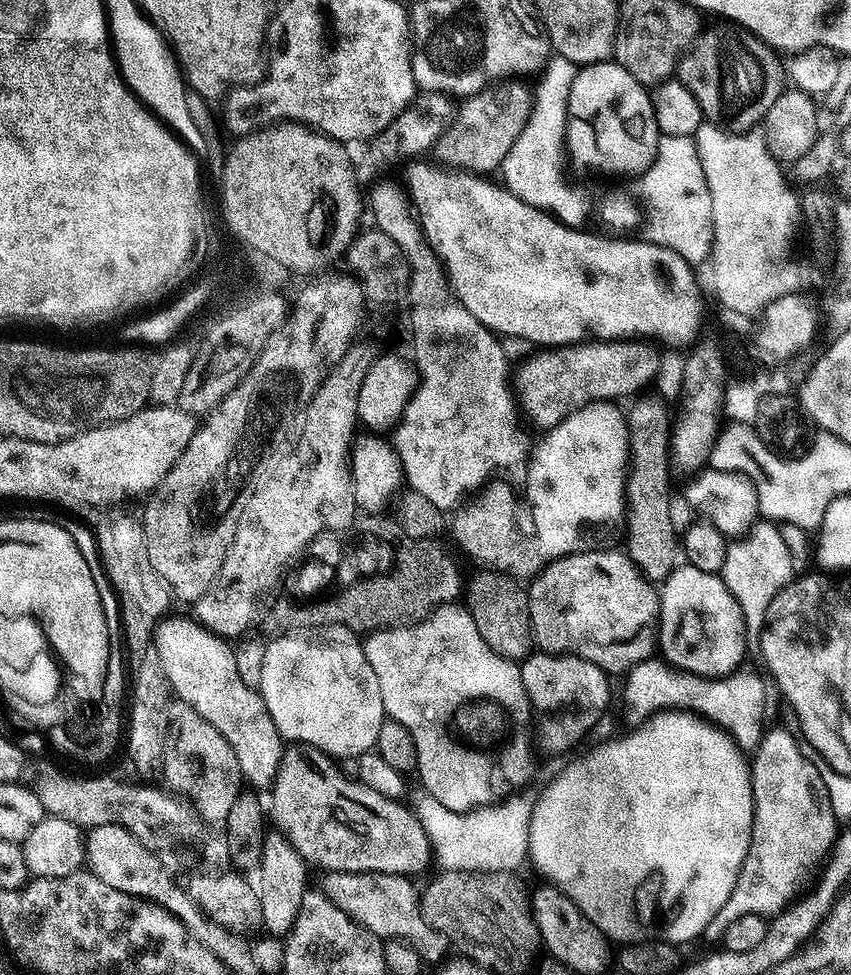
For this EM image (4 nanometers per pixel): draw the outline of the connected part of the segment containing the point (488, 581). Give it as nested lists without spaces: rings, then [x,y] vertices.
[[[484,575],[488,576],[478,577],[473,584],[471,581],[466,594],[468,613],[474,618],[474,626],[478,626],[478,634],[486,638],[486,646],[490,646],[490,650],[502,654],[508,660],[523,661],[525,656],[533,655],[534,652],[528,593],[516,585],[519,583],[511,575]]]

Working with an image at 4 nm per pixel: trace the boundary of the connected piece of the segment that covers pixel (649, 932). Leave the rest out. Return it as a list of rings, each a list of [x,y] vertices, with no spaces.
[[[660,710],[652,714],[644,724],[630,732],[630,736],[617,735],[599,743],[596,750],[574,763],[562,776],[558,777],[532,806],[532,821],[528,835],[528,855],[532,862],[559,886],[567,896],[598,926],[602,935],[617,945],[643,944],[649,940],[664,940],[668,944],[685,946],[691,940],[699,941],[706,925],[718,910],[722,910],[738,874],[742,862],[746,862],[746,850],[752,837],[752,773],[749,761],[739,745],[714,724],[690,712]]]

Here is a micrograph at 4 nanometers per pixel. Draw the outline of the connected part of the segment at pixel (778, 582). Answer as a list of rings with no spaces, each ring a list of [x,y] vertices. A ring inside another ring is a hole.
[[[760,520],[744,534],[744,536],[735,539],[727,550],[726,562],[723,563],[723,570],[720,573],[721,580],[727,586],[727,589],[734,594],[735,600],[742,610],[744,618],[745,647],[749,653],[761,651],[761,639],[764,627],[767,625],[768,610],[773,600],[795,577],[794,569],[796,563],[790,556],[784,539],[782,539],[779,527],[771,521]]]

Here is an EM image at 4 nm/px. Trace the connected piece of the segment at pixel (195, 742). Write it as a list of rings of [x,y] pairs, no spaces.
[[[173,699],[168,705],[168,734],[164,742],[164,759],[162,761],[162,776],[168,779],[167,787],[173,793],[179,794],[183,799],[191,802],[196,811],[200,813],[205,821],[222,822],[230,814],[230,806],[240,797],[242,791],[242,777],[238,758],[234,758],[234,750],[194,706],[190,706],[184,700]]]

